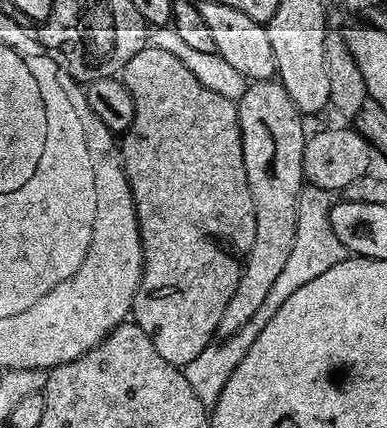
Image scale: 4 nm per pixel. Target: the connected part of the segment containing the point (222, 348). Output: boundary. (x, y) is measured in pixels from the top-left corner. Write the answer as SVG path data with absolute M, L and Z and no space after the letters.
M309 183L303 184L300 199L296 203L296 239L292 243L292 251L288 255L284 268L276 278L276 283L268 290L264 304L254 312L252 319L248 319L248 323L244 323L244 327L240 327L240 331L236 331L230 337L215 340L208 347L204 347L204 351L200 351L200 355L196 355L192 363L181 366L184 379L188 379L200 403L204 403L207 407L213 407L216 404L220 399L220 391L224 391L224 383L228 383L232 371L240 367L240 359L248 355L248 347L256 343L256 335L260 335L260 331L268 327L268 319L276 315L280 303L284 303L288 295L300 291L304 283L317 279L319 275L324 275L324 271L336 267L336 263L346 260L348 250L344 247L344 243L340 243L336 231L332 231L330 222L332 198L330 197L332 197L331 190L321 189Z

